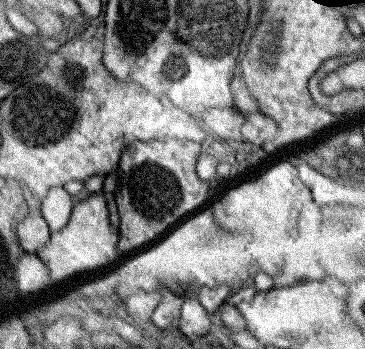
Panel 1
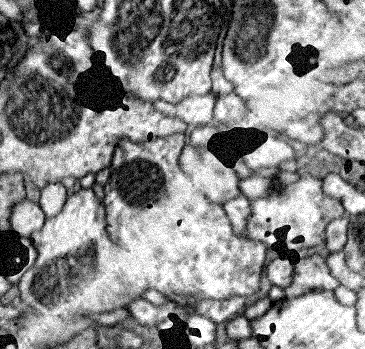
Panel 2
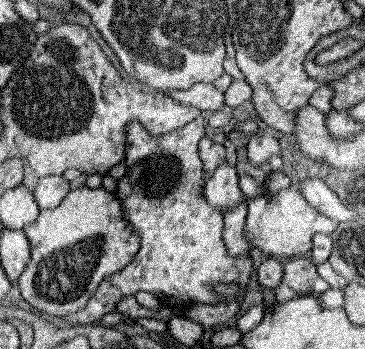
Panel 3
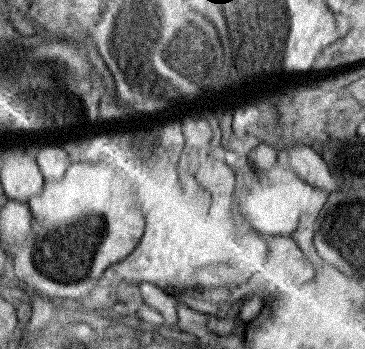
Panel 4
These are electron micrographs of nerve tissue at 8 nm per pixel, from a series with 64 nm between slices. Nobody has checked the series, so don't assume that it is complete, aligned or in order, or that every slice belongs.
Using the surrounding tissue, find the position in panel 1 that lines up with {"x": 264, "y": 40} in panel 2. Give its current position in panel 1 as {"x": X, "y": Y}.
{"x": 279, "y": 49}

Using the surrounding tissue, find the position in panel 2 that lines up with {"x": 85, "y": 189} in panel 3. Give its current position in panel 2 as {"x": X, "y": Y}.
{"x": 79, "y": 193}

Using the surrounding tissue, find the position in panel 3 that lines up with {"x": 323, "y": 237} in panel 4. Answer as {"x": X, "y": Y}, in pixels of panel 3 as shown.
{"x": 337, "y": 256}

